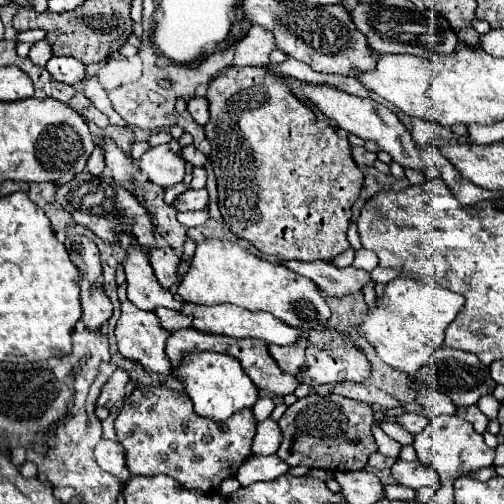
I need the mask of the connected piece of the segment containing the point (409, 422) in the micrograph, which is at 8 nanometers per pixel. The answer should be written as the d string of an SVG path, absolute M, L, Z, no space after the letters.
M403 413L397 417L401 421L401 425L405 425L407 431L411 433L419 433L425 429L425 425L429 423L429 419L425 415L413 415L413 413Z

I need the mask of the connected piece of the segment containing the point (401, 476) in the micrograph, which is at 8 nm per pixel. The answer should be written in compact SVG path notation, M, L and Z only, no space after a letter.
M397 459L395 465L391 467L391 475L393 475L393 479L395 479L399 485L411 487L411 489L415 489L415 491L439 481L435 469L429 469L429 467L423 465L419 459L415 459L415 461L411 461L411 463Z

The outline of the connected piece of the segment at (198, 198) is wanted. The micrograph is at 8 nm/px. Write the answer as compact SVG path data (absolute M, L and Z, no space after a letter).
M187 189L185 193L181 193L175 201L175 209L177 211L199 211L199 209L205 209L207 207L207 201L209 201L209 195L207 195L207 189Z

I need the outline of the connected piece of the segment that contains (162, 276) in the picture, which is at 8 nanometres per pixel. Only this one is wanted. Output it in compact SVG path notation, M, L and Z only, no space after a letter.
M161 247L161 249L149 251L149 261L161 287L171 289L171 285L177 281L177 267L181 257L171 247Z

